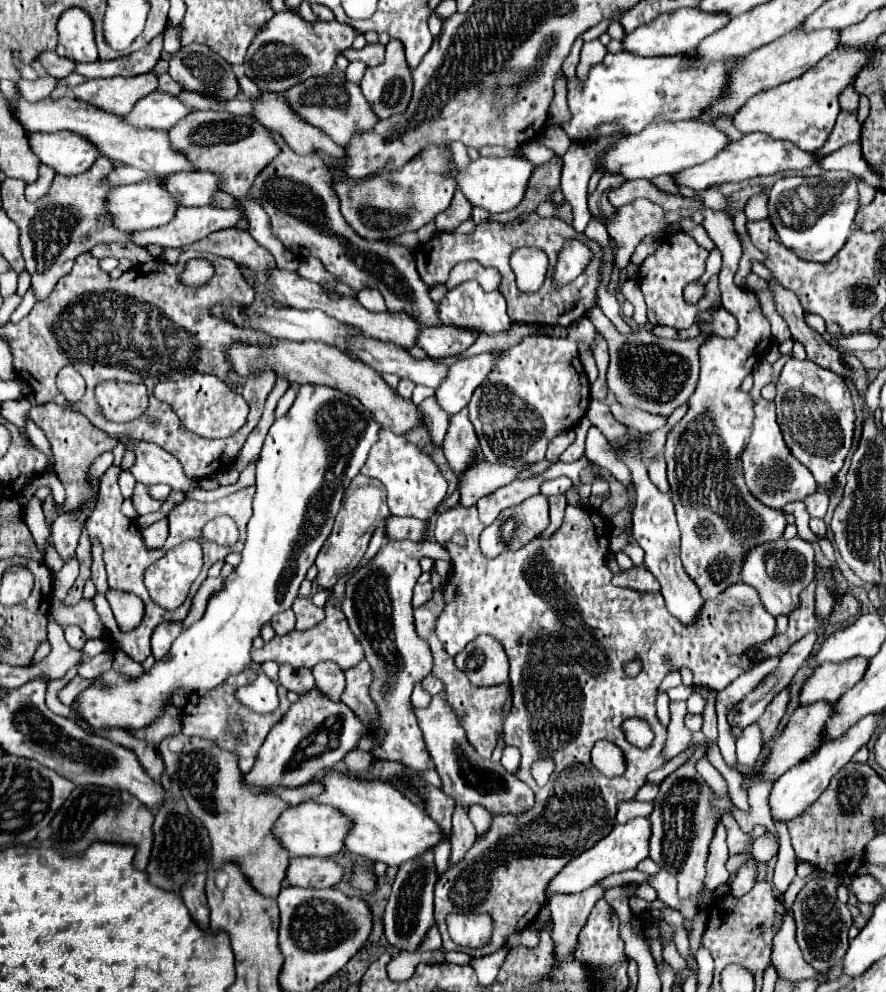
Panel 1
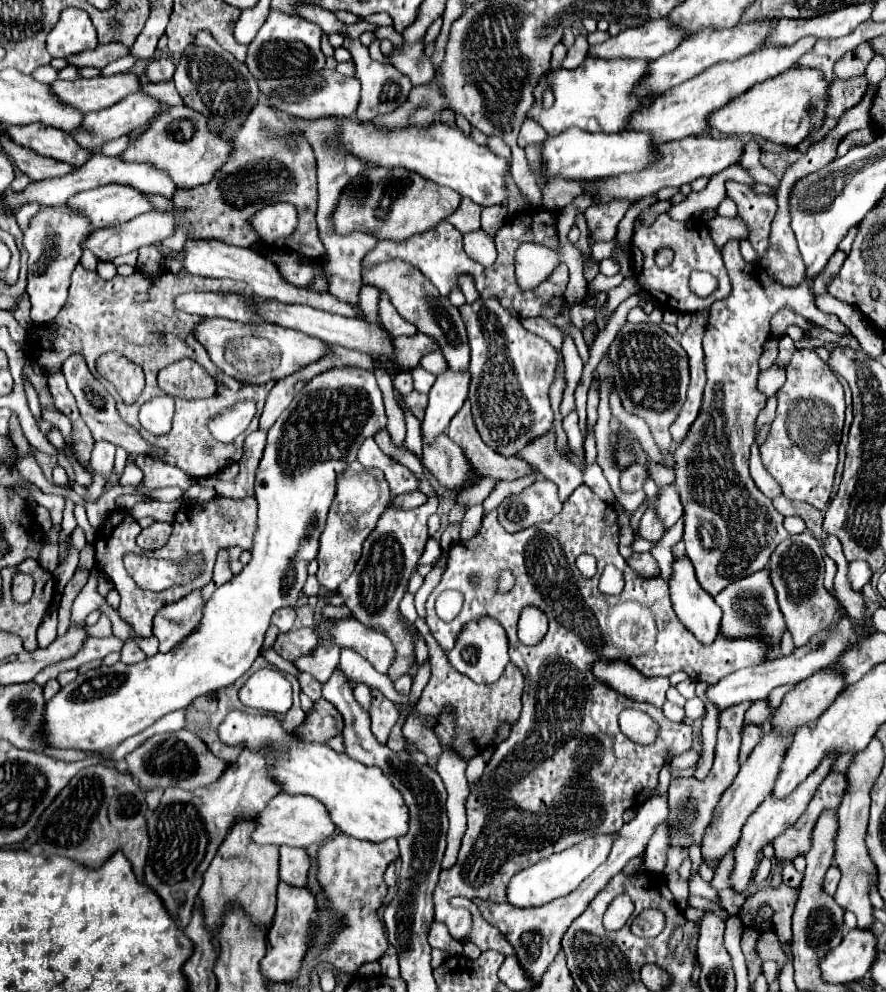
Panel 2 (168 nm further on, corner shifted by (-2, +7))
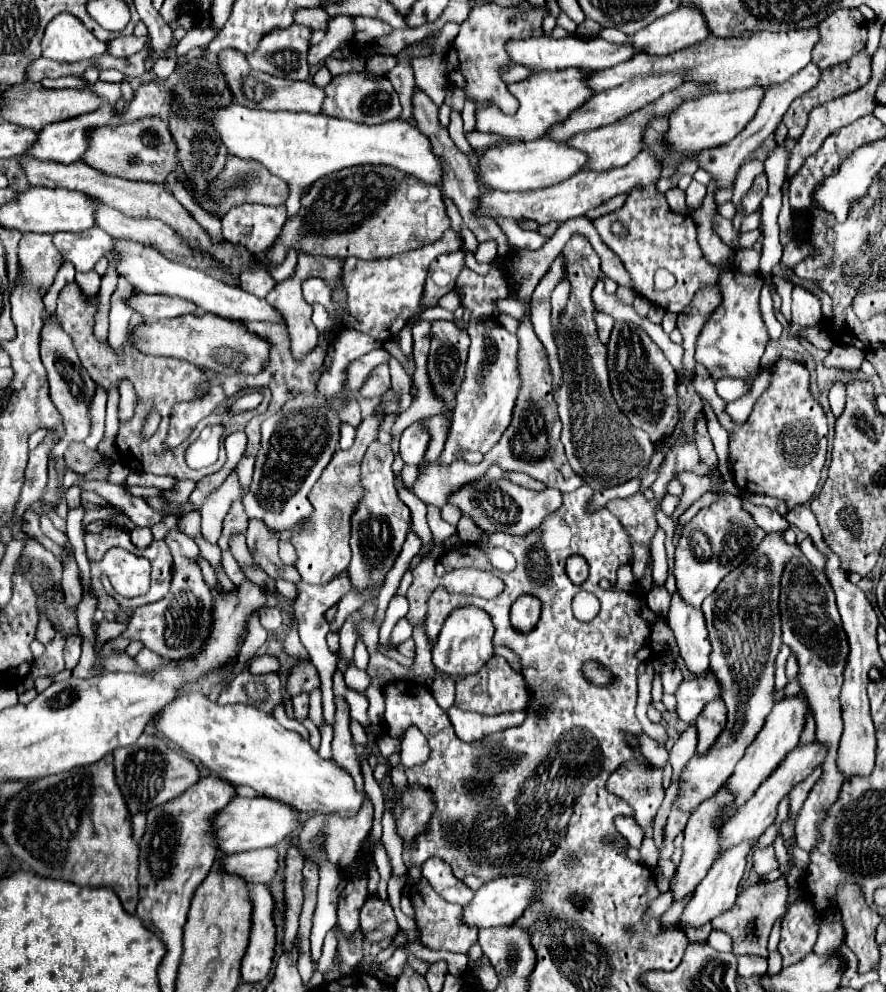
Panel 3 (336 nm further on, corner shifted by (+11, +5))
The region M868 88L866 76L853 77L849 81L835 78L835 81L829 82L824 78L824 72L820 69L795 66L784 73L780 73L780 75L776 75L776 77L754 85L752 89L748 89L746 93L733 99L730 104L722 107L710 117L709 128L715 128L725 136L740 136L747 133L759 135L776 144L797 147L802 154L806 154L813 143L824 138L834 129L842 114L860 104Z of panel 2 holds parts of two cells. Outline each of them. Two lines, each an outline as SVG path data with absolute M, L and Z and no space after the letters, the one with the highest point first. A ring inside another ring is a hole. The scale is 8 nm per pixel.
M795 66L784 73L780 73L780 75L776 75L776 77L754 85L752 89L748 89L746 93L742 93L740 97L733 99L730 104L722 107L710 117L709 128L715 128L725 136L740 136L750 133L750 135L759 135L776 144L797 147L799 143L807 140L808 136L822 128L828 108L827 93L829 88L830 82L824 78L822 70Z
M866 76L853 77L849 81L842 81L835 78L835 81L830 82L828 89L828 108L826 109L826 117L822 124L822 128L818 132L812 133L807 137L807 140L799 143L797 148L802 154L806 154L808 148L813 143L824 138L834 127L838 124L842 114L846 113L848 109L857 107L862 101L862 97L868 90L868 82Z

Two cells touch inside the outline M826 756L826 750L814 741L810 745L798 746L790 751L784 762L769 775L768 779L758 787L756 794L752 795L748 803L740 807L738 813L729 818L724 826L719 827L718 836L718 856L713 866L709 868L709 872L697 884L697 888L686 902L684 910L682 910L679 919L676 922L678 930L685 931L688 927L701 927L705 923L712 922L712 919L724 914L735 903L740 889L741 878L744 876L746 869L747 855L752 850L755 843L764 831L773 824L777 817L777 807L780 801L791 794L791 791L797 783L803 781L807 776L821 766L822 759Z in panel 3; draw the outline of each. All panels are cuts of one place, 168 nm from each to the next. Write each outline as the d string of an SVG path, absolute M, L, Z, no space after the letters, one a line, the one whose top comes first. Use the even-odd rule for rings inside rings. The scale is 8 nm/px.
M816 741L810 743L810 745L793 748L784 762L781 762L781 765L774 773L769 775L768 779L765 779L765 782L758 787L756 794L752 795L749 802L740 807L738 813L733 815L733 818L729 818L728 822L724 823L724 826L719 827L718 856L721 856L727 850L732 850L732 847L740 846L740 843L749 842L752 839L758 840L767 827L774 823L780 801L787 794L791 794L792 789L795 788L797 783L811 775L816 767L820 767L825 756L826 750Z
M752 839L749 842L740 843L740 846L732 847L732 850L725 851L719 858L714 861L713 866L709 868L709 872L697 884L697 888L686 902L684 910L682 910L679 919L676 922L678 930L685 931L688 927L701 927L705 923L712 922L712 919L724 914L735 903L740 889L741 878L744 876L746 869L747 855L752 850L753 843L757 840Z

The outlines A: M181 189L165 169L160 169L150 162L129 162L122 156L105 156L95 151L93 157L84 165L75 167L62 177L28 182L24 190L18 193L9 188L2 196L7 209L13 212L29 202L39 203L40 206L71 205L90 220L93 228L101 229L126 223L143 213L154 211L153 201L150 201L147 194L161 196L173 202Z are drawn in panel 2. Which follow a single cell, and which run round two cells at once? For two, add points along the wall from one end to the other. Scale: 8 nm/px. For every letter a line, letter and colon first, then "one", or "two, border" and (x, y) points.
A: two, border (147, 193), (129, 184), (110, 183), (77, 192), (67, 203)

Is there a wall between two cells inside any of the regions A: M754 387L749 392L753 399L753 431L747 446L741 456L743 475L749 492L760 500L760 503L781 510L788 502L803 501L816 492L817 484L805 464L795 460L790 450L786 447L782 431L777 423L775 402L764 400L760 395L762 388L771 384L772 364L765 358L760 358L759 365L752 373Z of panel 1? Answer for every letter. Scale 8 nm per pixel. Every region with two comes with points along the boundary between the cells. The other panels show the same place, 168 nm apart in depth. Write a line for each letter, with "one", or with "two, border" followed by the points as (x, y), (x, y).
A: one

